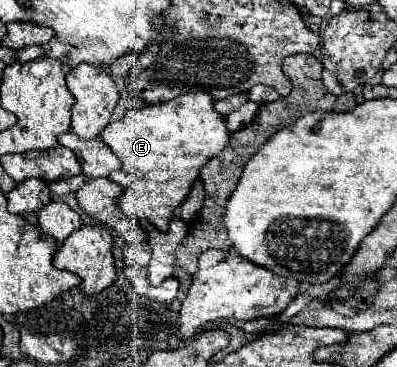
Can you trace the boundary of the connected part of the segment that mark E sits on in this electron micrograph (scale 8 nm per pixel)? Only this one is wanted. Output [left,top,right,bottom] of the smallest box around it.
[100,92,230,232]

